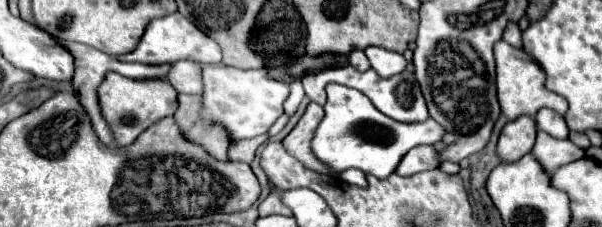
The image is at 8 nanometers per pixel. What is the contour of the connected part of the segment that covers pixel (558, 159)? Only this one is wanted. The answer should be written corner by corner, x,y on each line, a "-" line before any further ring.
537,132
537,142
535,142
531,154
535,158
539,158
539,162
545,166
545,172
549,172
549,174
553,174
553,170
563,164
585,158
585,150
575,146
569,138
559,140
559,138
551,138
549,134
543,134
543,132

